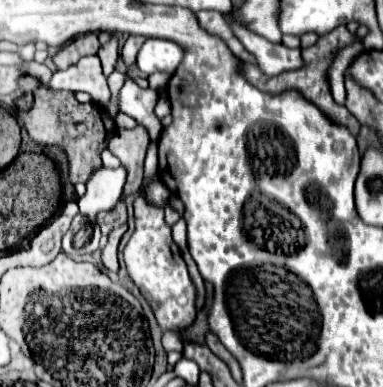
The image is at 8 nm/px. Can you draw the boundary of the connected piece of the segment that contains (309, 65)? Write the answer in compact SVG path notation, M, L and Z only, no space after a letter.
M338 26L336 30L332 30L332 32L324 34L322 38L318 38L318 42L316 42L314 46L302 50L304 66L298 68L298 70L288 70L288 72L282 72L282 74L278 74L278 76L266 76L256 64L246 62L246 64L244 64L244 72L246 72L248 80L250 80L254 86L258 86L260 90L264 90L264 92L284 92L284 90L292 90L292 88L294 88L294 90L300 90L300 92L304 94L304 98L308 98L310 102L314 102L314 104L316 104L320 110L324 110L324 114L328 114L332 120L336 120L336 122L348 126L350 132L354 136L357 136L360 131L360 122L358 122L355 116L352 116L344 106L338 106L338 104L334 102L334 98L332 98L332 94L330 94L330 84L328 84L328 70L330 70L330 66L332 66L336 54L338 54L344 46L354 44L354 42L358 42L358 36L356 36L356 34L350 34L350 32L346 30L346 26Z

